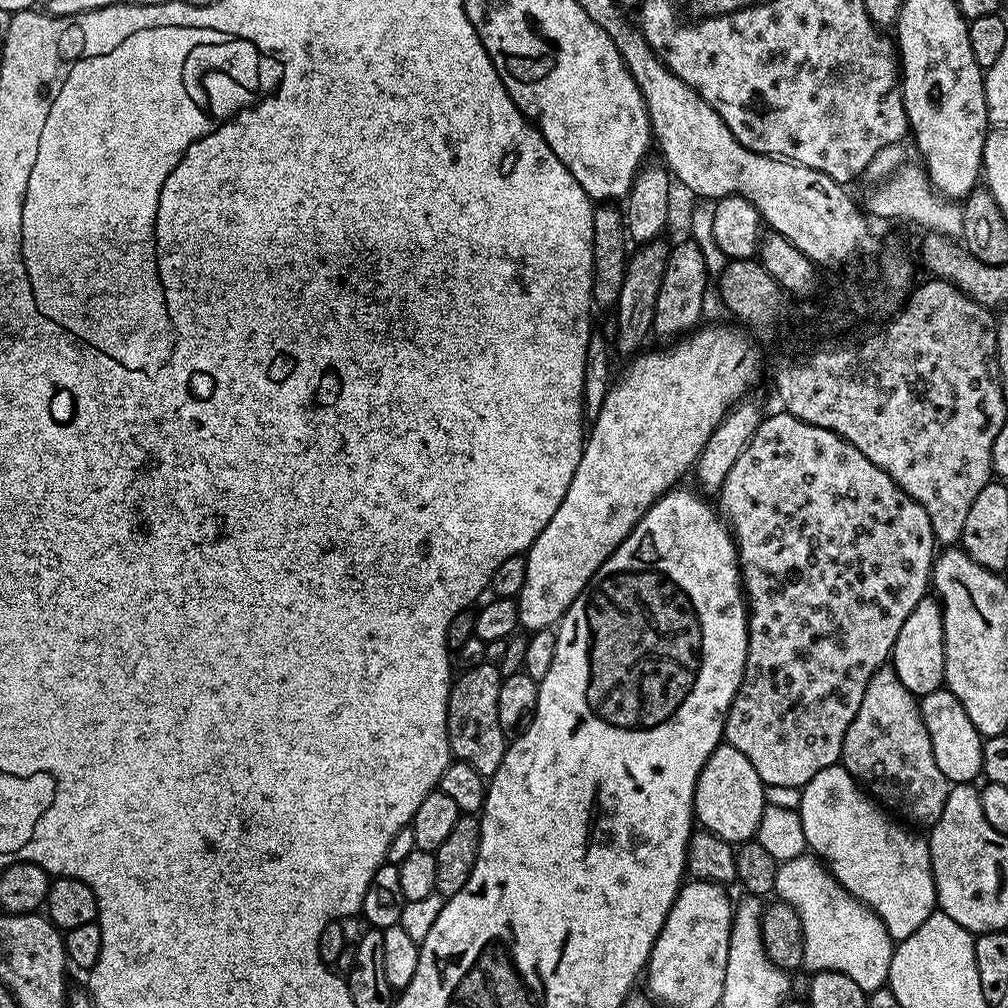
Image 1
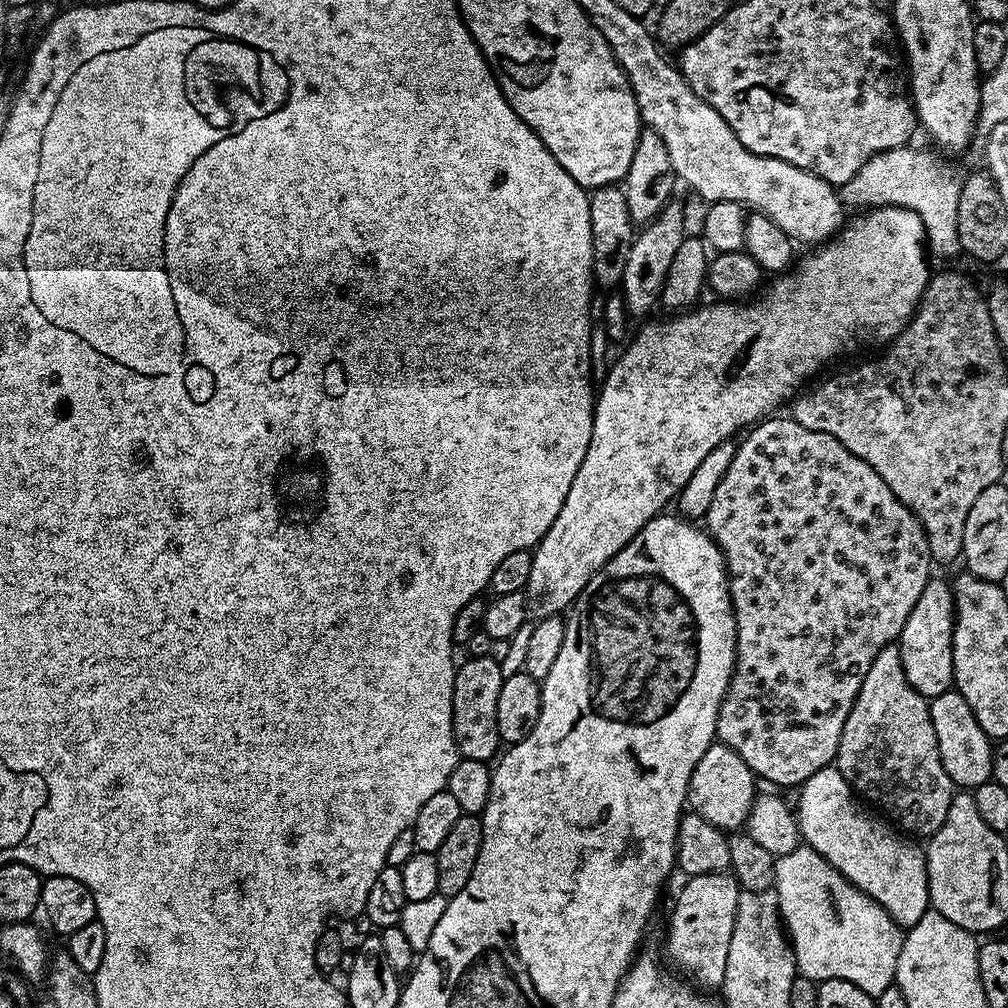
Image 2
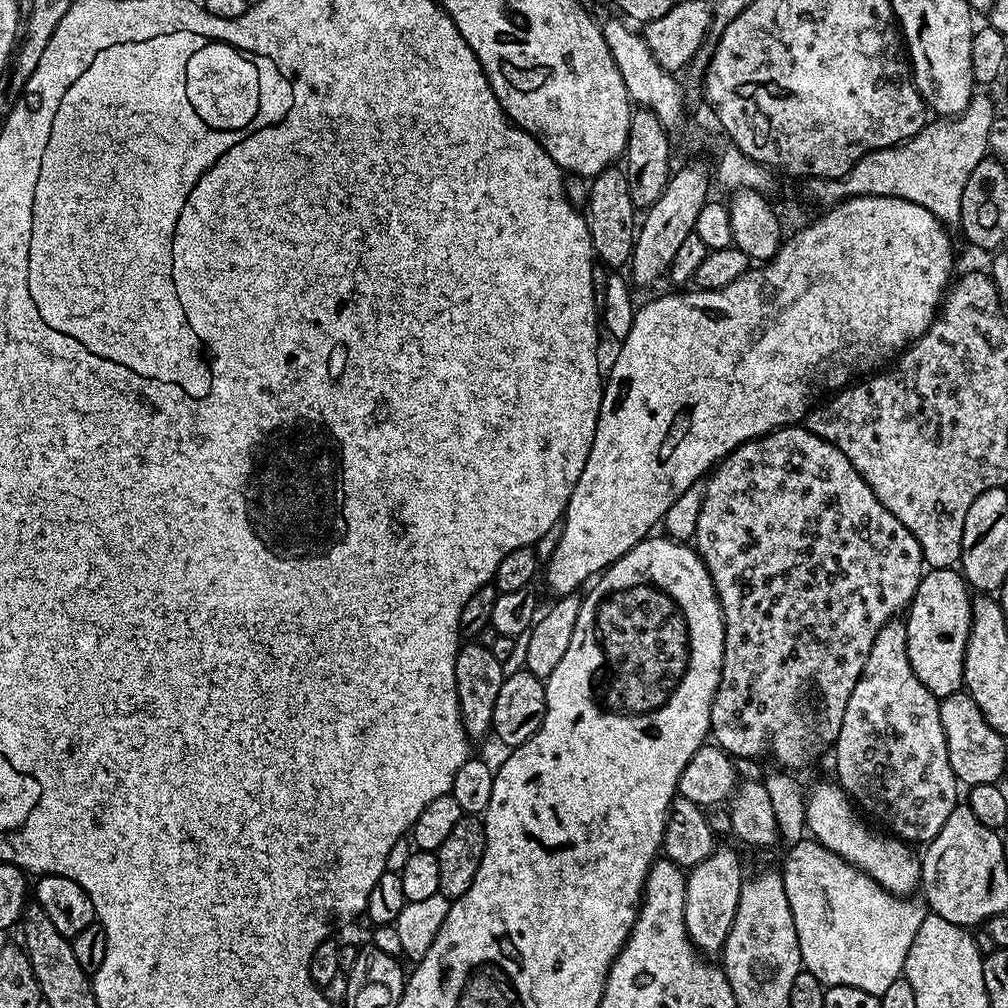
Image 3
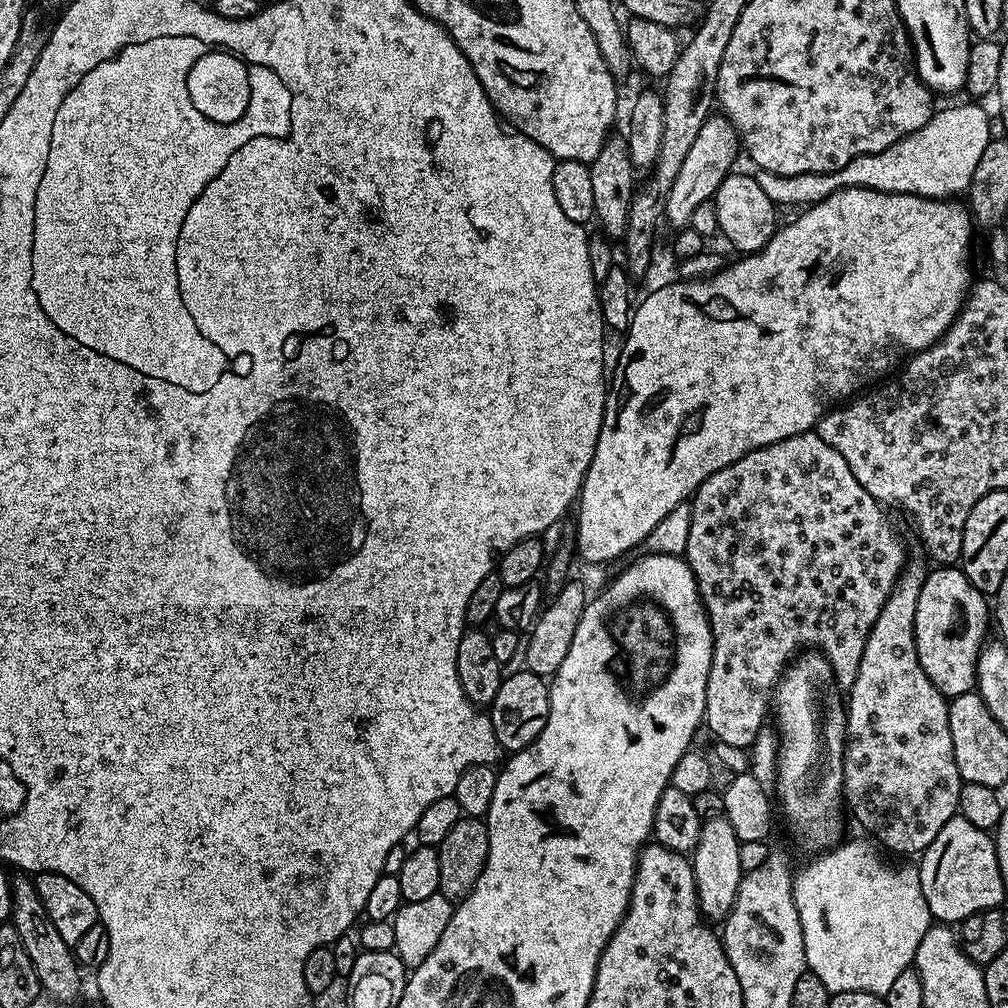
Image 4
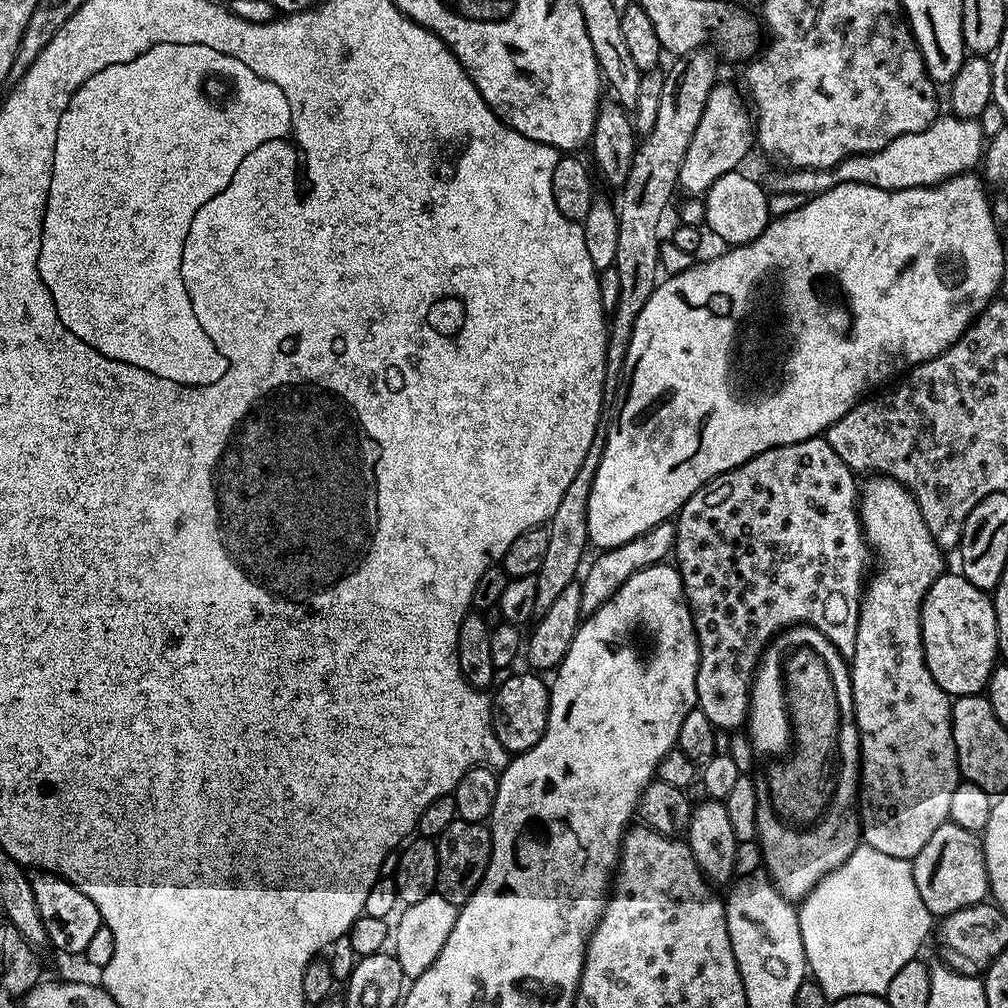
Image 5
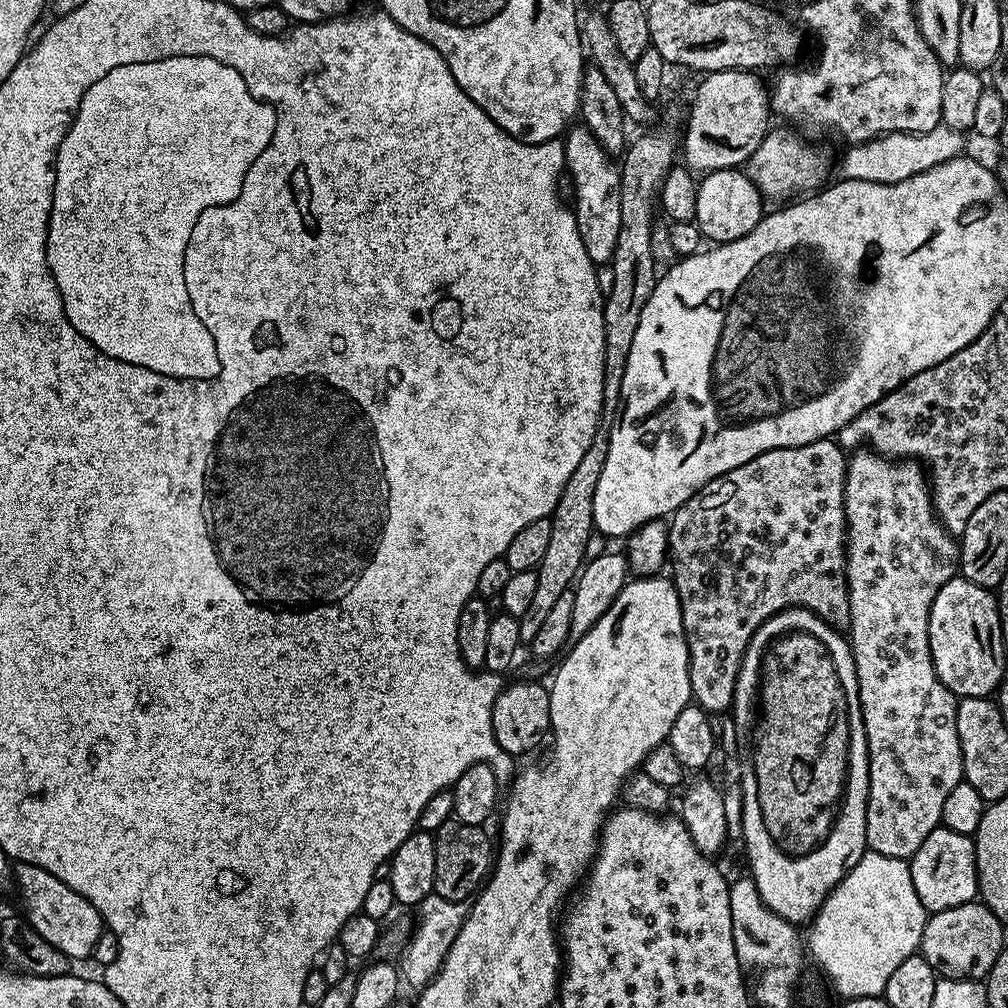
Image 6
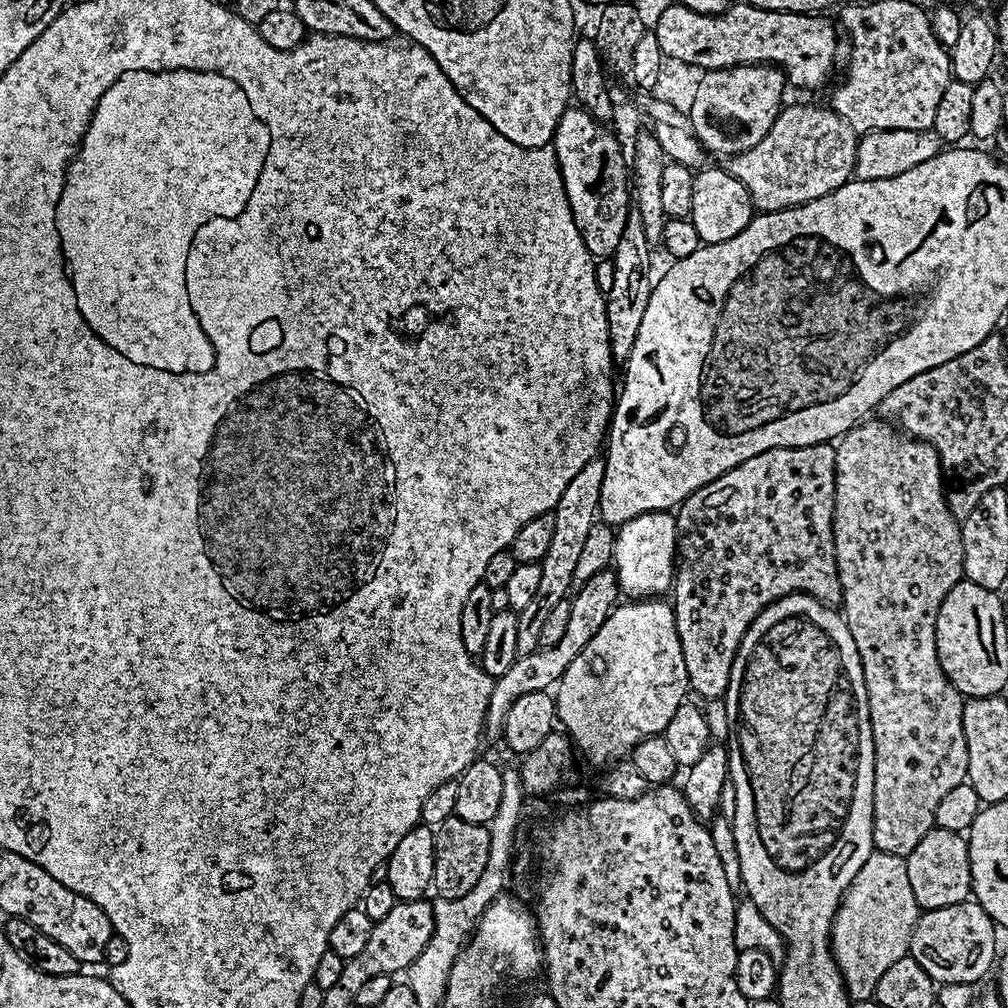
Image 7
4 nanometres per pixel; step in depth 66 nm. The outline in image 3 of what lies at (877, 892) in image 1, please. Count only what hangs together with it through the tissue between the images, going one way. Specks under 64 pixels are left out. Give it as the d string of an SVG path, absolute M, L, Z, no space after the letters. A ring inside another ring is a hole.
M839 783L820 784L806 796L805 818L807 831L822 846L862 870L874 882L878 882L895 896L907 897L917 891L920 884L921 857L914 853L913 845L900 840L887 831L875 832L873 825L858 811L857 805L849 800Z

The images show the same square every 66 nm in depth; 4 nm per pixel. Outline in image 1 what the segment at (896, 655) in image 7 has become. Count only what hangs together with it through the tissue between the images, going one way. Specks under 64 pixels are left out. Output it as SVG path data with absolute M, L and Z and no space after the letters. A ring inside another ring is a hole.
M890 666L879 668L874 678L870 678L866 694L862 694L862 706L858 706L858 714L854 714L850 730L846 730L840 759L857 784L867 789L885 809L891 810L897 817L905 821L913 820L908 821L913 825L925 826L936 824L938 818L942 818L942 806L946 806L950 785L942 770L938 770L938 762L934 762L934 750L930 746L930 734L926 734L926 722L922 722L919 699L906 690L906 686L902 686L898 674Z

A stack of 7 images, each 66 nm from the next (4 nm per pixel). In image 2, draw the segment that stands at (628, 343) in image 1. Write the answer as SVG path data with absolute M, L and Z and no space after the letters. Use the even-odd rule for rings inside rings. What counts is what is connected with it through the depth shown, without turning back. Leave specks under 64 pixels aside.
M669 202L651 224L643 225L635 233L635 240L632 241L626 257L625 273L622 274L619 286L629 317L653 315L652 307L660 304L660 292L666 282L666 273L670 270L670 262L678 251L678 246L682 246L685 235L684 212L676 202Z

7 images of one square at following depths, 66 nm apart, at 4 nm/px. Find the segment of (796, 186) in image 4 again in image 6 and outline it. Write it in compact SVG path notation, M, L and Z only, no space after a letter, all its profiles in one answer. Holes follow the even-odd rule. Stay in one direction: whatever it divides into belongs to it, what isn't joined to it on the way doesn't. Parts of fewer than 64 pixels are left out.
M939 124L934 130L925 132L892 132L889 136L878 136L874 140L863 140L861 144L851 145L840 164L839 175L845 180L861 180L862 182L878 182L879 184L893 184L902 182L914 174L922 174L942 162L954 159L965 151L965 133L950 130L945 124Z

